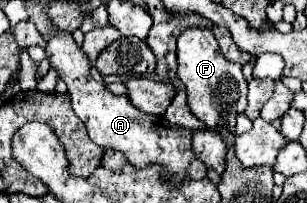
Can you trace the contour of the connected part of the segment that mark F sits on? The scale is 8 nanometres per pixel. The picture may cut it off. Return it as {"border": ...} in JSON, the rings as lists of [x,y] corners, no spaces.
{"border":[[[188,28],[178,38],[178,78],[186,86],[188,106],[206,128],[226,126],[234,132],[236,114],[246,110],[246,80],[242,66],[230,62],[220,52],[212,28]]]}

